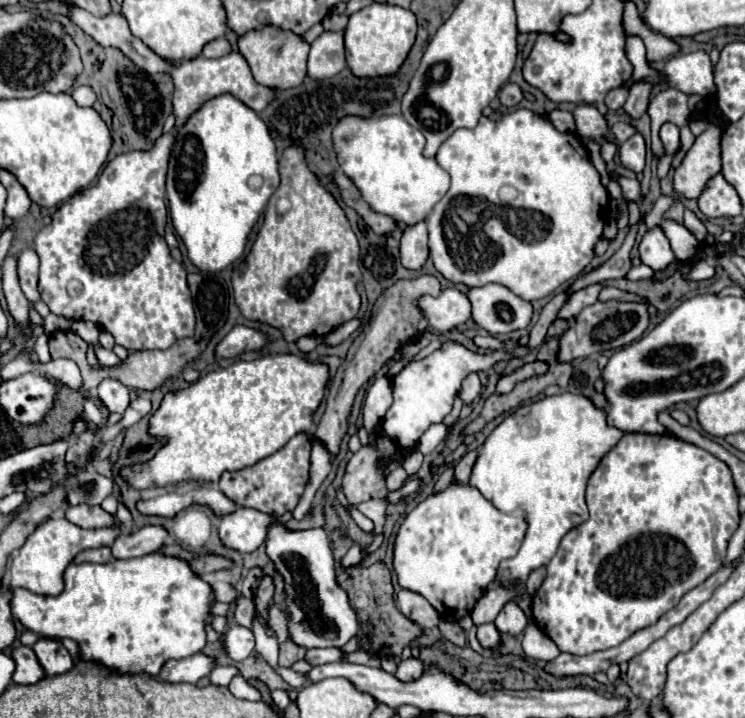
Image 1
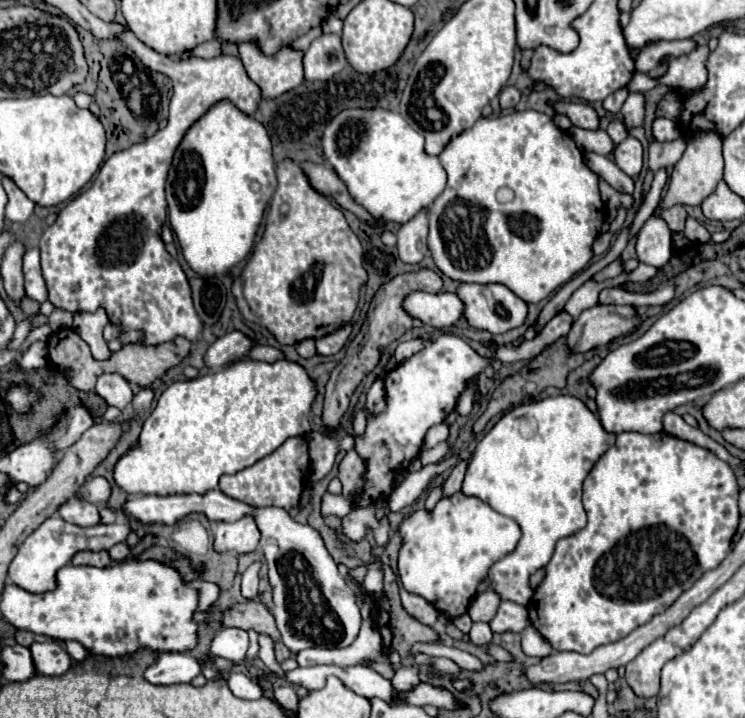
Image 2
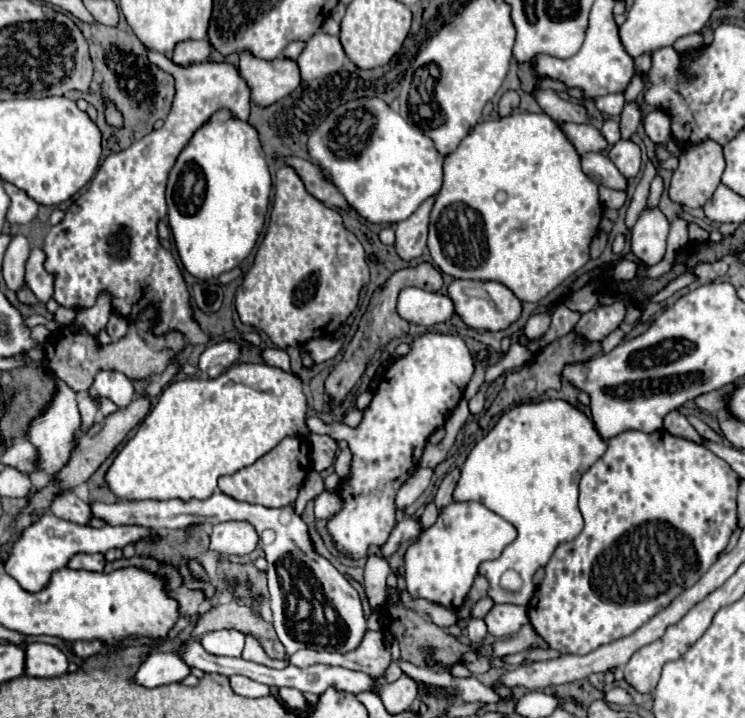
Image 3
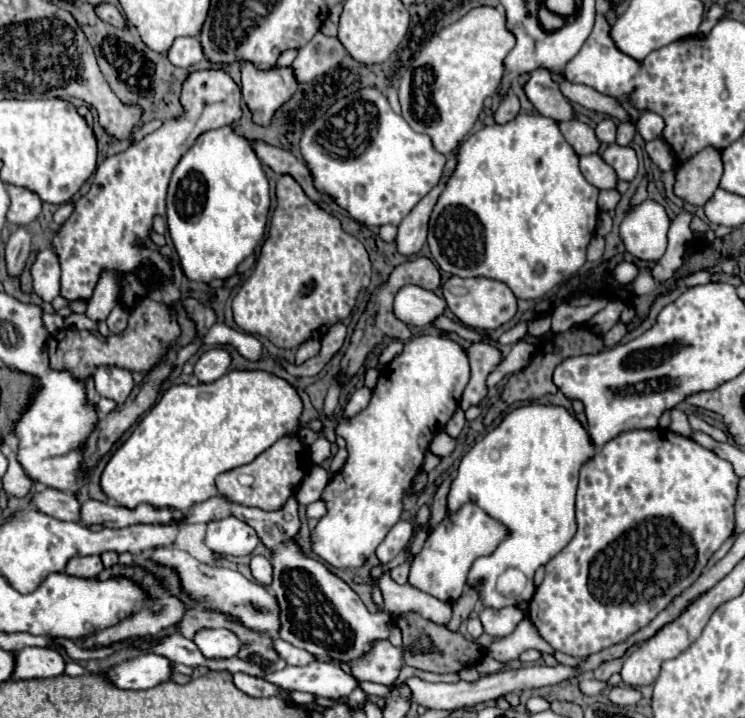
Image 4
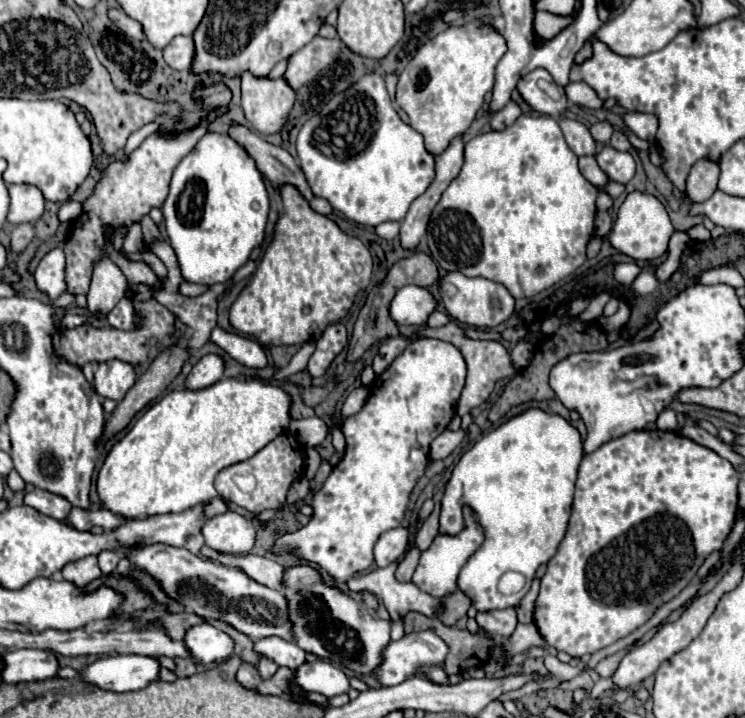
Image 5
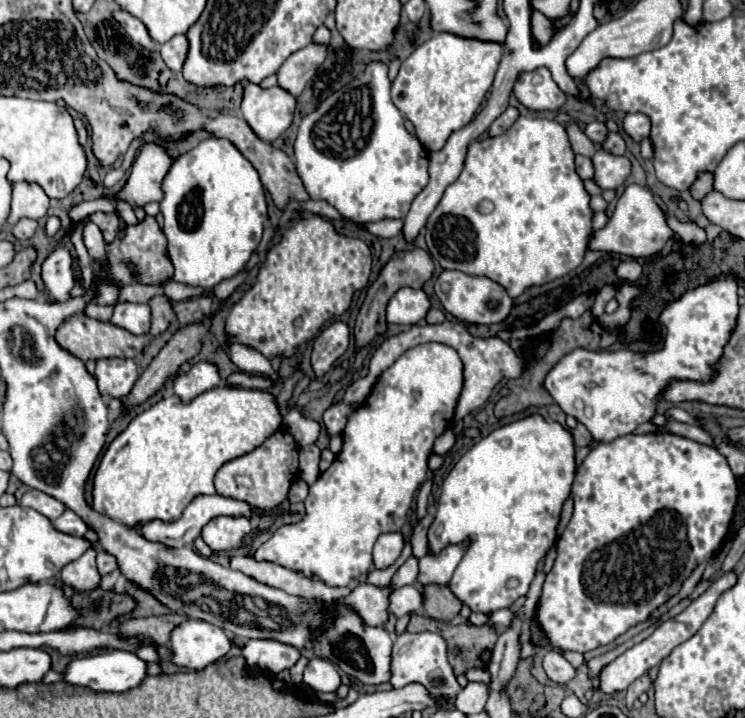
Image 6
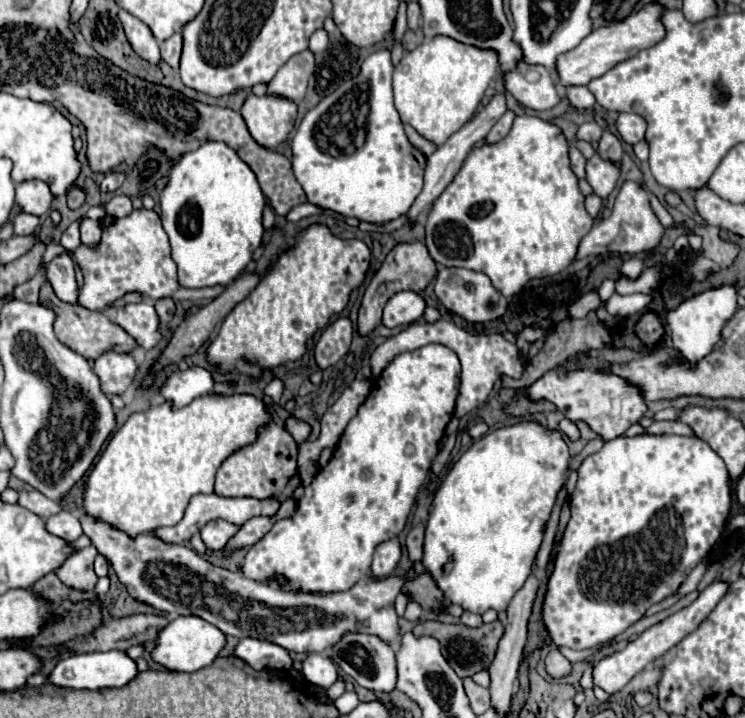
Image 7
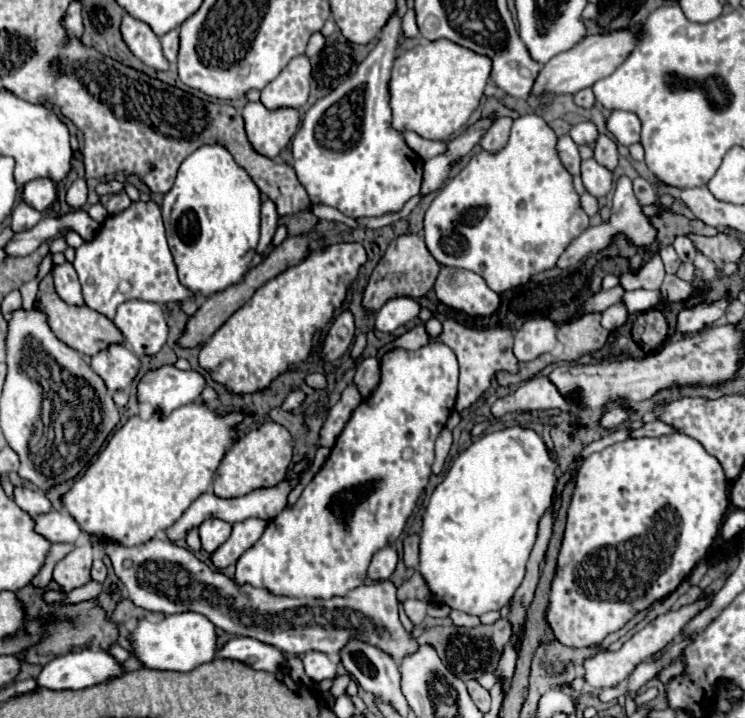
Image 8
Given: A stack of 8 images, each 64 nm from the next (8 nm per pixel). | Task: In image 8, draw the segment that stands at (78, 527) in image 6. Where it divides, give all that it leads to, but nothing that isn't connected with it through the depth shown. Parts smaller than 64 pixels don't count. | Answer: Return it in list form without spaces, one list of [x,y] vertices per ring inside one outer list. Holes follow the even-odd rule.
[[[54,508],[50,512],[46,512],[44,516],[36,516],[34,528],[40,536],[50,540],[52,544],[58,544],[58,542],[70,542],[72,544],[80,536],[80,528],[72,520],[72,516],[66,512],[58,512]]]

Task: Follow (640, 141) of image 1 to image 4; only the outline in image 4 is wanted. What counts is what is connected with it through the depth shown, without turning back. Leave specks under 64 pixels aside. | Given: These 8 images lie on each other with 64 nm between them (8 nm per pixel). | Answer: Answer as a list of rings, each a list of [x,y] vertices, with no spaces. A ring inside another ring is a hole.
[[[610,144],[602,152],[602,160],[614,168],[618,180],[630,182],[636,176],[638,158],[636,158],[636,152],[632,148],[628,148],[628,146],[624,148],[624,146],[618,146],[618,144]]]

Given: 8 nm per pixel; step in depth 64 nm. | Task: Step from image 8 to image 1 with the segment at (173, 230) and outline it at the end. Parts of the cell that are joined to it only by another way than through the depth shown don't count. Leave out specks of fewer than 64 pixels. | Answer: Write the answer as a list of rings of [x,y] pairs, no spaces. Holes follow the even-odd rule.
[[[222,94],[204,102],[204,106],[188,118],[184,128],[178,130],[166,176],[170,218],[176,234],[182,238],[188,250],[190,262],[200,272],[220,272],[236,262],[244,254],[248,236],[258,222],[262,210],[266,208],[270,196],[276,192],[278,184],[278,154],[262,118],[240,100],[236,100],[232,94]]]

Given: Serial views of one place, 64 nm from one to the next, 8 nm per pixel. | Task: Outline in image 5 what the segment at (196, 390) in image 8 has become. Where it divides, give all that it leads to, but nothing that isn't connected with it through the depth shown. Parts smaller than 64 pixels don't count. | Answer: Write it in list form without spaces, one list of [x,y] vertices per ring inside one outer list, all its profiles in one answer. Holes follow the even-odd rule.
[[[208,354],[198,364],[194,364],[192,372],[186,376],[184,390],[208,388],[222,378],[222,372],[224,372],[224,360],[216,354]]]

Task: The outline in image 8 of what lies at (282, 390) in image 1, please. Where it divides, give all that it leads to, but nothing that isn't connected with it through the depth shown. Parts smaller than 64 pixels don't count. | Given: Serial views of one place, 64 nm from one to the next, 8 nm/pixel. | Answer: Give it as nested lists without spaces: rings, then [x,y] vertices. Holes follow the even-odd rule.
[[[192,402],[174,410],[164,420],[152,414],[150,420],[132,416],[122,428],[118,428],[98,458],[86,468],[86,472],[74,480],[72,488],[60,498],[68,514],[78,522],[80,530],[88,536],[98,536],[104,542],[116,542],[122,546],[140,546],[152,540],[160,530],[170,528],[184,510],[208,490],[212,476],[232,442],[232,428],[242,420],[240,414],[218,416],[212,408]]]

